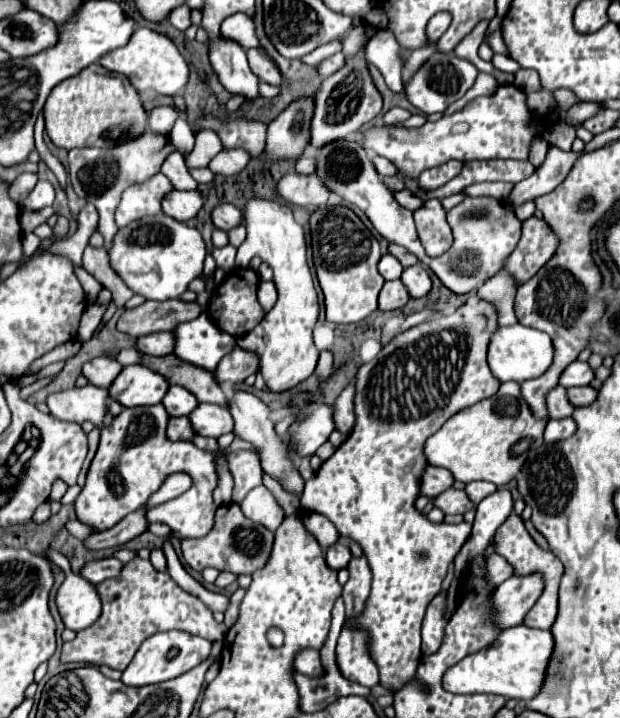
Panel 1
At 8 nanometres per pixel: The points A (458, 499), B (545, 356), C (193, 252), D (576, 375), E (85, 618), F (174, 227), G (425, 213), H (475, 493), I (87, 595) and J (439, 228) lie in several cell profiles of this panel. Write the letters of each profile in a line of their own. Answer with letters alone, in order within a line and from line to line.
A
B
C F
D
E I
G J
H

